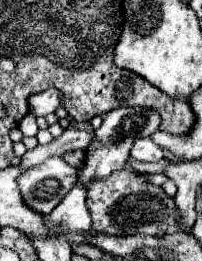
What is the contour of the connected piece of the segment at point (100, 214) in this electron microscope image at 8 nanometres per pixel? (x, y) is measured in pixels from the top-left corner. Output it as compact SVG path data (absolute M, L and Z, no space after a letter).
M118 170L114 176L92 180L88 184L86 206L92 214L92 230L108 236L126 236L126 234L146 234L146 236L164 236L176 232L174 200L164 194L160 186L152 182L138 184L138 172Z

